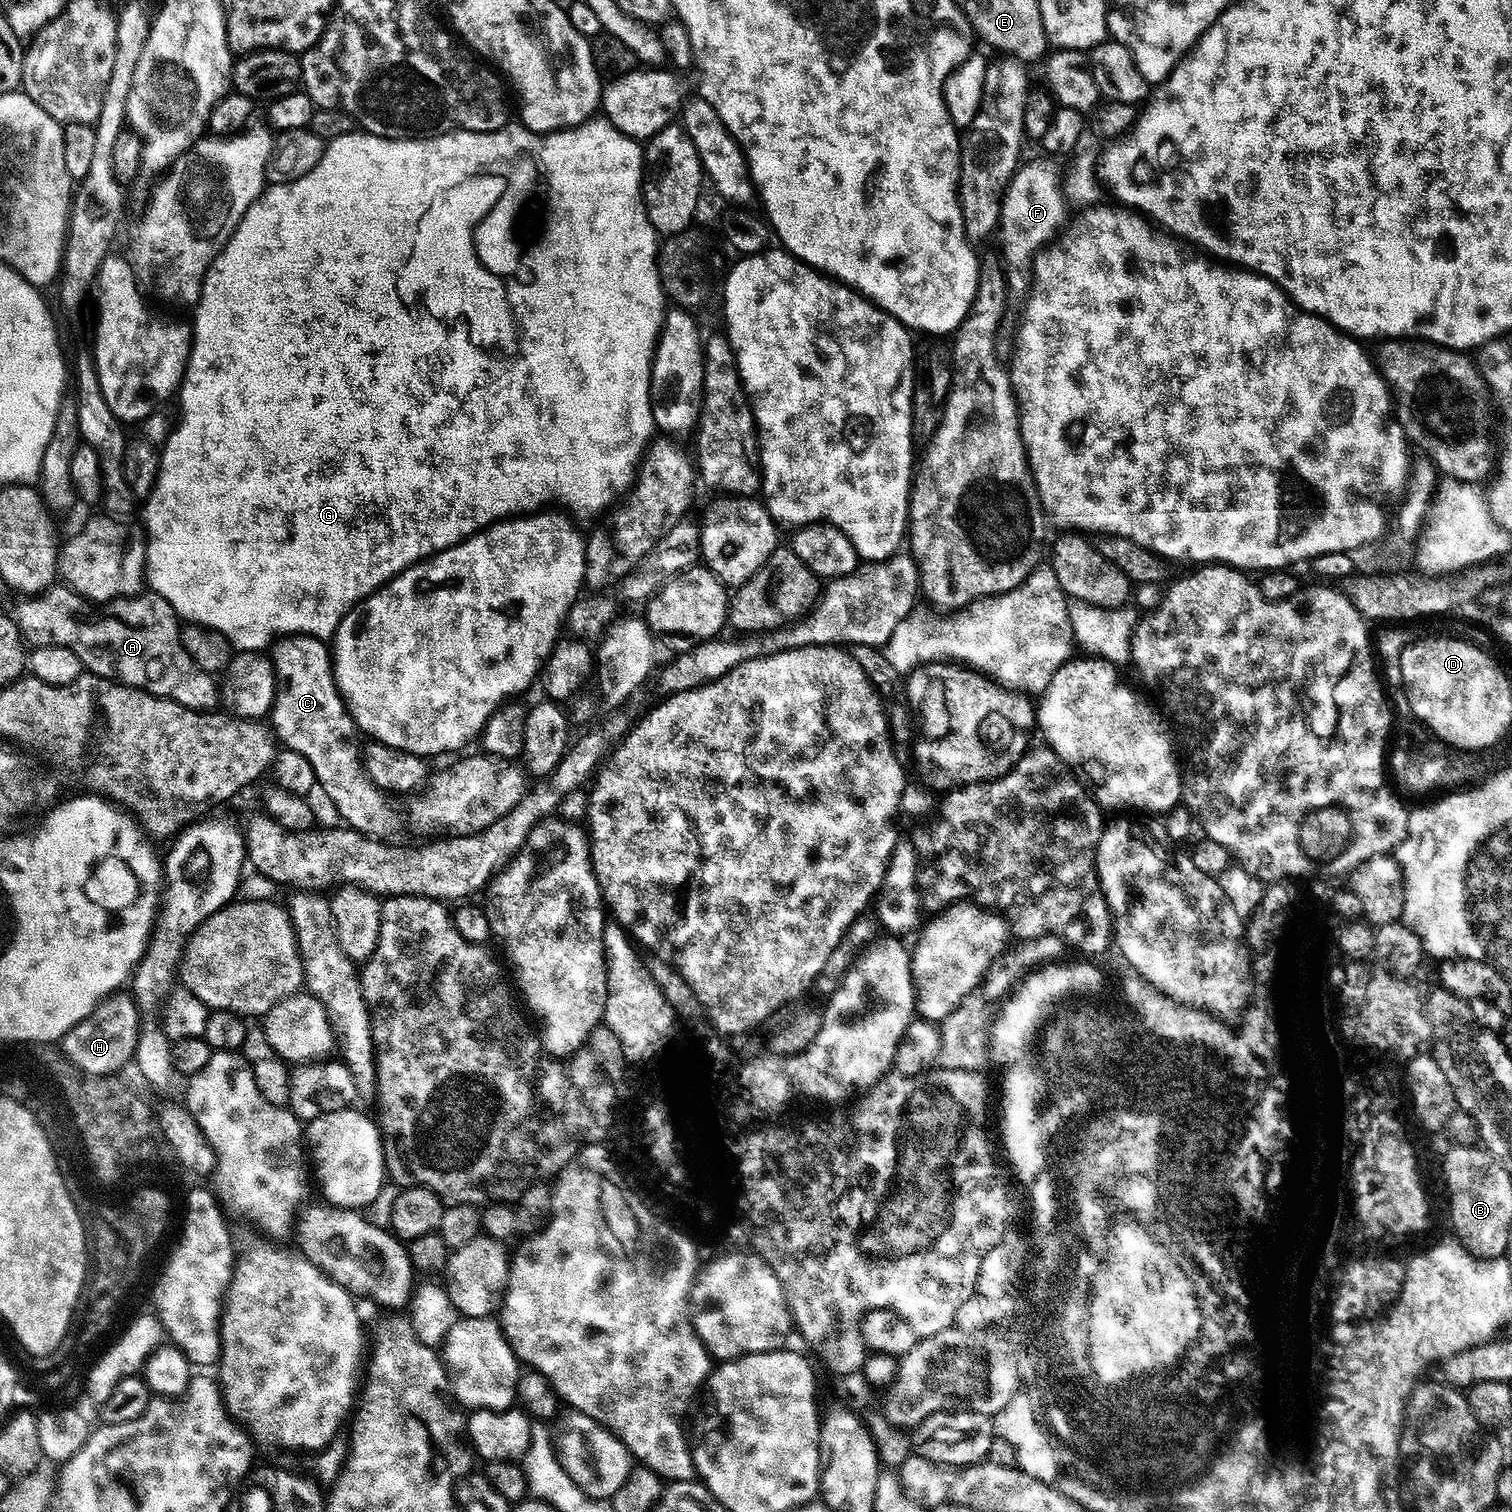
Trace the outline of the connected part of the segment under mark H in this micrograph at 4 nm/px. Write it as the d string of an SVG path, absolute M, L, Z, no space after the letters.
M114 994L93 1010L90 1015L74 1025L64 1037L60 1046L63 1056L69 1063L75 1065L81 1072L98 1074L99 1076L113 1075L125 1064L131 1063L137 1048L137 1036L140 1033L140 1016L133 998L126 994Z

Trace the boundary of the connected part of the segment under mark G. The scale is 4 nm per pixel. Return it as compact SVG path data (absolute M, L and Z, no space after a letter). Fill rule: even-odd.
M593 118L593 119L591 119L591 120L587 120L587 122L586 122L586 123L584 123L584 124L579 124L579 126L578 126L578 127L577 127L577 128L564 128L564 129L562 129L562 131L561 131L561 132L557 132L557 133L555 133L555 136L554 136L554 140L556 140L556 188L532 188L532 187L534 187L534 186L535 186L535 184L536 184L536 179L538 179L538 178L539 178L539 176L540 176L540 168L539 168L539 164L540 164L540 159L542 159L542 158L543 158L543 156L544 156L544 144L543 144L543 142L542 142L542 141L540 141L540 140L543 140L543 139L541 139L541 137L540 137L540 136L539 136L539 135L537 135L537 133L534 133L534 132L531 132L531 130L530 130L530 129L529 129L529 128L525 128L525 127L524 127L524 125L523 125L523 124L521 124L521 123L519 123L519 122L509 122L509 124L507 124L507 126L506 126L506 127L505 127L505 128L499 128L499 130L498 130L498 131L497 131L497 132L447 132L447 133L446 133L446 134L442 134L442 135L441 135L441 136L431 136L431 137L430 137L430 138L422 138L422 139L421 139L421 140L391 140L391 139L390 139L390 138L382 138L382 137L381 137L381 136L371 136L371 134L370 134L370 133L369 133L369 132L366 132L366 131L363 131L363 130L357 130L357 131L355 131L355 132L351 132L351 133L350 133L350 134L342 134L342 138L334 138L334 139L333 139L333 140L329 140L329 141L327 141L327 144L326 144L326 147L325 147L325 150L324 150L324 153L323 153L323 154L322 154L322 158L318 158L318 166L314 166L314 170L310 170L310 174L302 174L302 178L298 178L298 179L297 179L297 180L295 180L295 181L294 181L294 182L286 182L286 183L285 183L285 184L273 184L273 183L269 183L269 184L268 184L268 185L267 185L267 187L265 187L265 189L264 189L264 191L263 191L263 193L262 193L262 194L261 194L261 196L260 196L260 197L259 197L259 198L257 198L257 199L256 199L256 200L255 200L255 202L254 202L254 203L253 203L253 204L252 204L252 205L251 205L251 206L250 206L250 210L246 210L246 214L245 214L245 215L244 215L244 217L243 217L243 218L242 218L242 222L238 222L238 226L237 226L237 227L236 227L236 229L235 229L235 230L234 230L234 234L233 234L233 235L232 235L232 236L231 236L231 237L230 237L230 238L229 238L229 240L228 240L228 241L227 241L227 242L226 242L226 246L225 246L225 247L224 247L224 248L223 248L223 249L222 249L222 251L221 251L221 252L220 252L220 254L219 254L219 255L218 255L218 256L216 256L216 258L215 258L215 260L214 260L214 262L213 262L213 263L212 263L212 265L211 265L211 266L209 266L209 268L208 268L208 270L207 270L207 272L206 272L206 273L205 273L205 275L204 275L204 280L203 280L203 281L202 281L202 282L201 282L201 286L200 286L200 298L199 298L199 300L198 300L198 301L196 301L196 302L195 302L195 304L194 304L194 309L196 309L196 321L194 321L194 322L193 322L193 321L191 321L191 324L190 324L190 327L191 327L191 329L192 329L192 349L191 349L191 350L190 350L190 354L189 354L189 355L188 355L188 365L187 365L187 366L186 366L186 370L185 370L185 371L184 371L184 379L183 379L183 380L181 380L181 382L180 382L180 386L179 386L179 389L178 389L178 401L179 401L179 400L180 400L180 421L178 421L178 420L176 420L176 421L175 421L175 424L174 424L174 427L173 427L173 428L172 428L172 429L171 429L171 432L170 432L170 434L169 434L169 436L168 436L168 438L167 438L167 440L166 440L166 441L164 441L164 443L163 443L163 445L162 445L162 451L161 451L161 452L160 452L160 469L159 469L159 470L158 470L158 474L157 474L157 475L156 475L156 481L155 481L155 482L154 482L154 486L153 486L153 487L152 487L152 492L151 492L151 494L150 494L150 495L149 495L149 496L147 496L147 498L146 498L146 499L145 499L145 500L144 500L144 501L143 501L143 504L142 504L142 512L143 512L143 508L144 508L144 528L145 528L145 530L144 530L144 529L143 529L143 531L144 531L144 532L145 532L145 533L146 533L146 543L145 543L145 546L144 546L144 575L145 575L145 577L146 577L146 584L147 584L147 587L148 587L148 588L149 588L149 589L151 589L151 591L154 591L154 592L156 592L156 593L158 593L158 595L160 595L160 596L161 596L161 597L162 597L162 598L166 598L166 602L170 602L170 606L171 606L171 607L172 607L172 608L173 608L173 609L174 609L174 610L175 610L175 612L176 612L176 614L177 614L177 617L179 617L179 619L180 619L180 620L181 620L181 621L184 621L184 622L191 622L191 623L194 623L194 624L198 624L198 625L200 625L200 627L202 627L202 628L212 628L212 629L213 629L213 631L215 631L215 632L222 632L222 633L223 633L223 634L224 634L224 636L225 636L225 637L226 637L226 639L227 639L227 640L229 640L229 642L230 642L230 643L232 643L232 646L233 646L233 649L236 649L236 650L239 650L239 651L241 651L241 652L258 652L258 651L261 651L261 650L264 650L264 649L267 649L267 648L268 648L268 647L269 647L269 646L271 646L271 645L273 645L273 644L275 644L275 643L276 643L276 641L277 641L277 640L279 640L279 639L280 639L280 638L281 638L281 637L284 637L284 636L313 636L313 637L314 637L314 638L318 638L318 639L319 639L319 640L323 640L323 641L325 641L325 642L328 642L328 641L331 641L331 640L332 640L332 639L333 639L333 637L335 637L335 635L336 635L336 631L337 631L337 630L338 630L338 626L339 626L339 625L340 625L340 623L341 623L341 622L342 622L342 618L346 618L346 614L347 614L347 613L348 613L348 612L349 612L349 611L350 611L350 609L352 609L352 608L353 608L353 606L355 606L355 605L356 605L356 604L357 604L357 602L359 602L359 600L365 600L365 599L366 599L366 597L368 597L368 596L371 596L371 595L372 595L372 593L374 593L374 592L378 592L378 591L380 591L380 587L381 587L381 586L382 586L382 585L383 585L383 584L389 584L389 582L390 582L390 581L392 581L392 580L393 580L393 578L395 578L395 577L396 577L396 576L397 576L397 574L399 574L399 572L404 572L404 571L405 571L405 570L406 570L406 569L408 569L408 567L410 567L410 566L411 566L411 565L412 565L412 564L416 564L416 563L418 563L418 562L419 562L419 561L420 561L420 560L427 560L427 559L428 559L428 557L430 557L430 556L432 556L432 555L433 555L433 554L434 554L434 553L435 553L435 552L441 552L441 551L442 551L442 550L446 550L446 549L447 549L447 548L449 548L449 547L450 547L450 546L454 546L454 545L455 545L455 544L459 544L459 543L460 543L460 541L461 541L461 540L467 540L467 539L468 539L468 537L470 537L470 536L472 536L472 535L473 535L473 534L474 534L474 533L476 533L476 532L482 532L482 531L484 531L484 529L485 529L485 528L489 528L489 526L490 526L490 525L492 525L492 524L494 524L494 523L497 523L497 522L499 522L499 521L502 521L502 520L506 520L506 519L509 519L509 518L515 518L515 517L518 517L518 516L523 516L523 515L525 515L525 514L531 514L531 513L533 513L533 512L535 512L535 511L537 511L537 510L540 510L540 509L543 509L543 508L544 508L544 507L545 507L545 506L548 506L548 505L551 505L551 504L548 504L548 503L550 503L550 502L551 502L551 500L557 500L557 502L558 502L558 503L560 503L560 504L565 504L565 506L564 506L564 505L560 505L560 506L563 506L563 507L564 507L564 508L565 508L565 509L567 509L567 511L568 511L568 512L569 512L569 513L572 513L572 514L575 514L575 515L576 515L576 516L577 516L577 517L579 517L579 516L578 516L578 515L580 515L580 516L592 516L592 515L593 515L593 516L592 516L592 517L595 517L595 516L596 516L596 515L597 515L597 514L600 514L600 513L603 513L603 512L604 512L604 511L605 511L605 509L607 509L607 508L608 508L608 507L609 507L609 505L611 505L611 504L612 504L612 503L613 503L613 500L614 500L614 498L616 498L616 497L619 497L619 496L620 496L620 495L621 495L621 493L623 493L623 492L624 492L624 491L625 491L625 489L627 489L627 488L628 488L628 487L629 487L629 485L631 485L631 483L632 483L632 481L633 481L633 480L634 480L634 479L635 479L635 476L636 476L636 470L637 470L637 467L638 467L638 465L639 465L639 463L640 463L640 461L641 461L641 459L642 459L642 457L643 457L643 455L644 455L644 453L645 453L645 451L646 451L646 447L647 447L647 446L648 446L648 444L649 444L649 442L650 442L650 441L651 441L651 440L652 440L652 439L653 439L653 436L654 436L654 429L655 429L655 428L656 428L656 424L655 424L655 420L654 420L654 418L653 418L653 417L652 417L652 414L651 414L651 394L650 394L650 390L651 390L651 370L652 370L652 357L653 357L653 352L654 352L654 351L655 351L655 349L656 349L656 343L657 343L657 337L658 337L658 336L659 336L659 335L660 335L660 332L661 332L661 327L662 327L662 325L663 325L663 323L664 323L664 317L665 317L665 313L666 313L666 297L665 297L665 295L664 295L664 288L663 288L663 287L662 287L662 285L661 285L661 284L660 284L660 271L659 271L659 270L658 270L658 266L657 266L657 265L656 265L656 262L657 262L657 259L658 259L658 233L657 233L657 230L656 230L656 227L655 227L655 226L654 226L654 225L652 225L652 223L651 223L651 222L650 222L650 218L649 218L649 217L648 217L648 215L647 215L647 214L646 214L646 206L645 206L645 205L644 205L644 189L643 189L643 187L642 187L642 185L643 185L643 183L644 183L644 149L643 149L643 147L642 147L642 144L641 144L641 141L638 141L638 140L631 140L631 138L630 138L630 137L629 137L629 136L624 136L624 135L623 135L623 134L621 134L621 133L620 133L620 132L619 132L619 131L618 131L618 129L616 129L616 128L615 128L615 127L614 127L614 125L612 125L612 123L610 123L610 122L609 122L609 121L608 121L608 119L607 119L607 118Z

